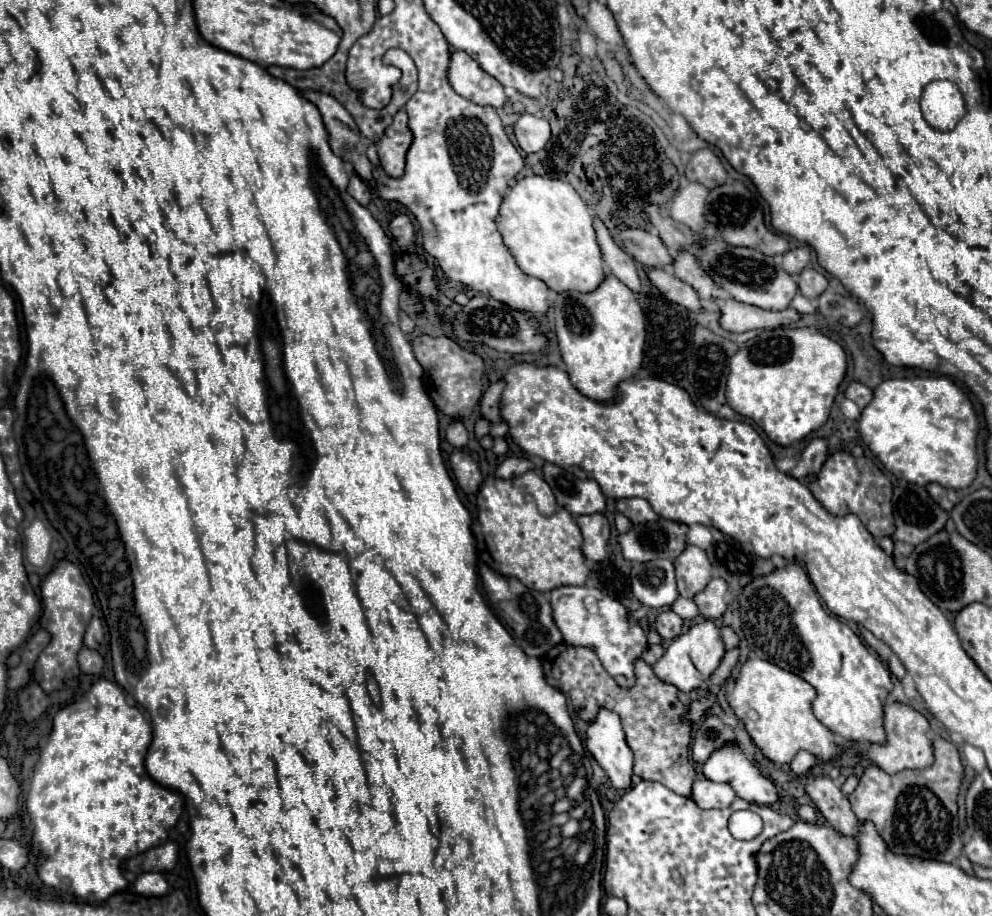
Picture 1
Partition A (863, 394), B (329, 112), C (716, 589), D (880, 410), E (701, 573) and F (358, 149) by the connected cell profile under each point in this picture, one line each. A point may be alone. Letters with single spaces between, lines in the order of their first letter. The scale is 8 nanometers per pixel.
A
B F
C
D
E

